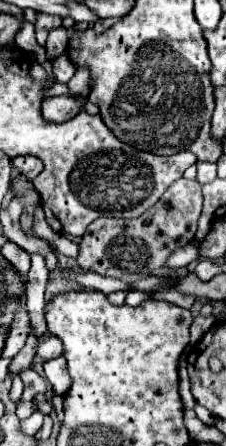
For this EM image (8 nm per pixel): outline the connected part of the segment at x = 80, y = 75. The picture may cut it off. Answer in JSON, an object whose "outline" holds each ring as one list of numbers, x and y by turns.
{"outline":[[87,70,77,72,67,84,69,86,69,94,81,98,81,94,85,94,85,90,87,90,87,84,89,84,89,72]]}

